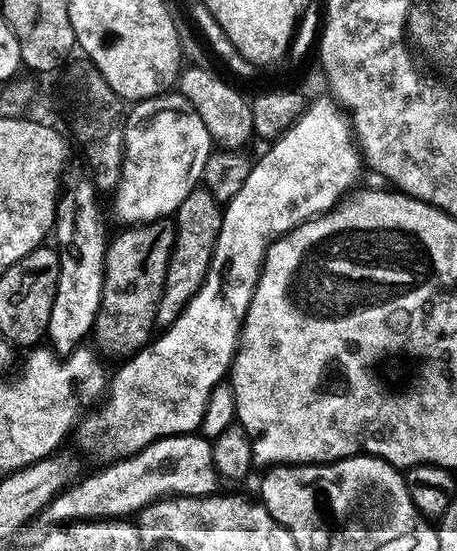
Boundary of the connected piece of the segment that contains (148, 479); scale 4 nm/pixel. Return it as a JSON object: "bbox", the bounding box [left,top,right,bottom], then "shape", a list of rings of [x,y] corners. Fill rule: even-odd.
{"bbox":[43,438,218,524],"shape":[[[159,438],[136,454],[116,460],[113,466],[108,466],[89,478],[81,477],[44,509],[43,521],[52,522],[48,524],[73,524],[93,520],[124,520],[144,507],[166,498],[202,498],[211,495],[217,489],[216,482],[218,483],[217,472],[212,467],[211,453],[191,454],[184,450],[181,454],[176,454],[176,444],[176,438]]]}

